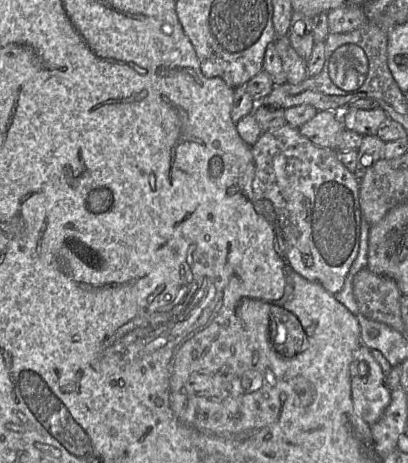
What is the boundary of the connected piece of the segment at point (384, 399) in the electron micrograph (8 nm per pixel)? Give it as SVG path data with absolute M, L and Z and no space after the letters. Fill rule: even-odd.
M362 342L350 364L351 397L358 415L370 426L382 416L391 401L386 375Z

